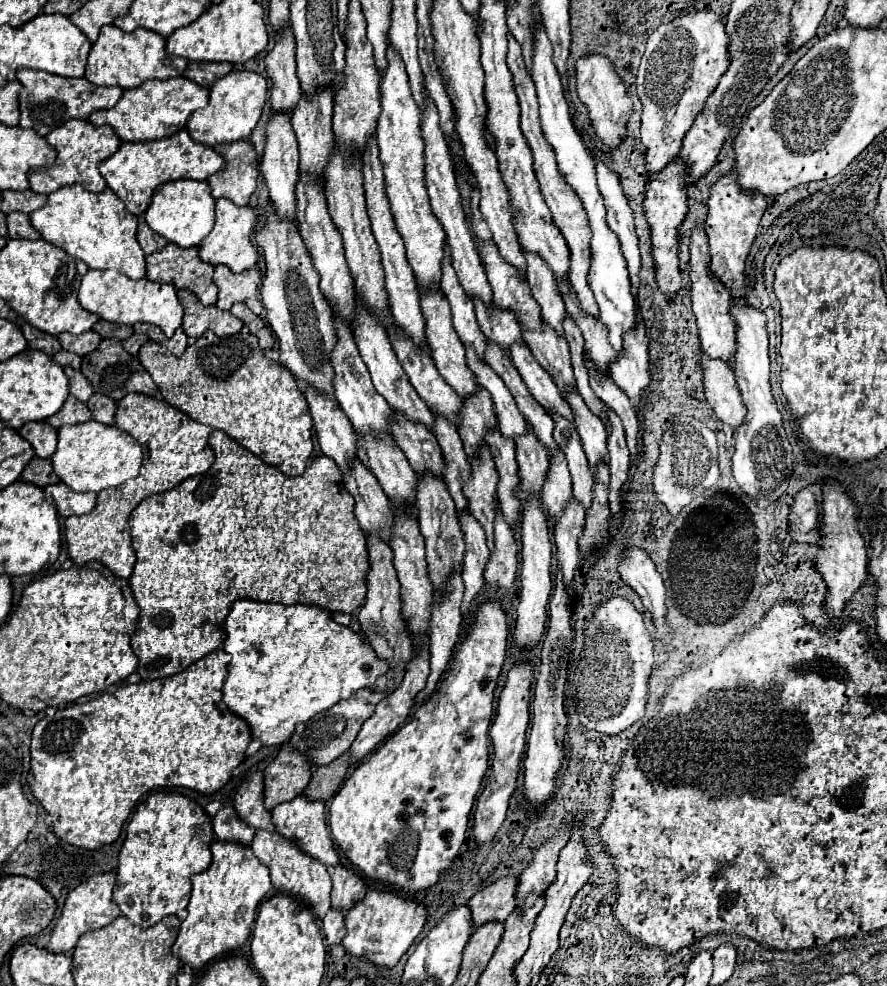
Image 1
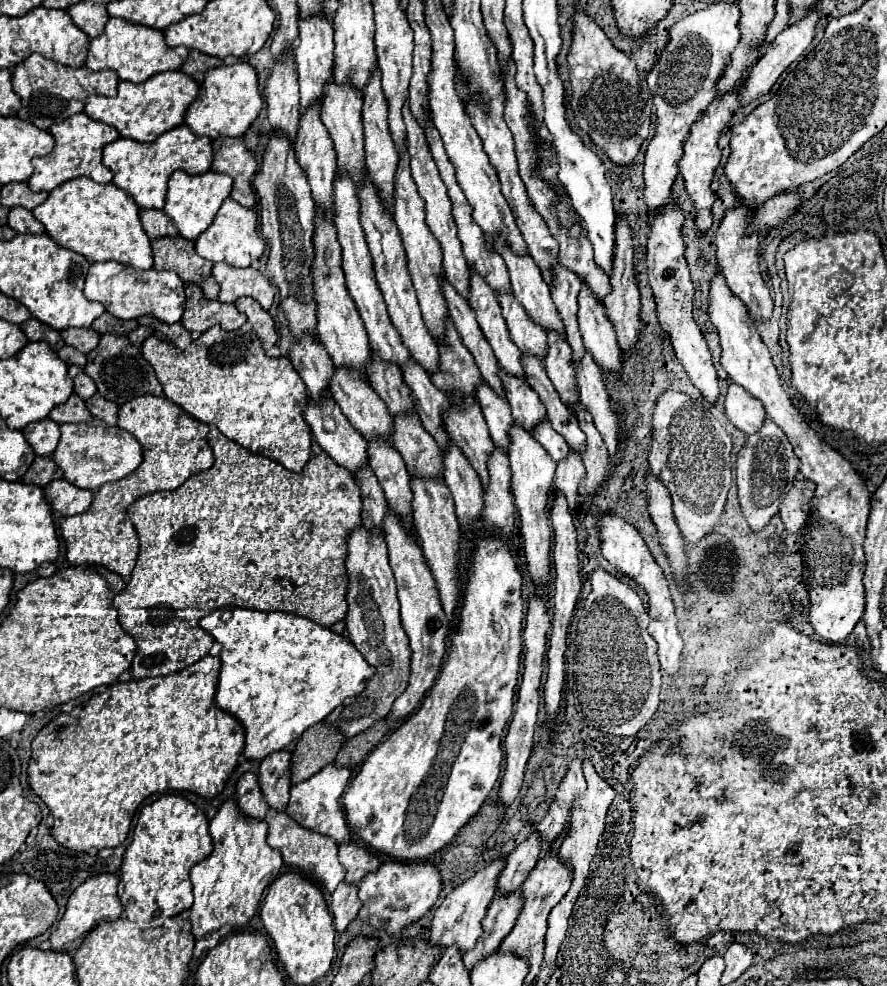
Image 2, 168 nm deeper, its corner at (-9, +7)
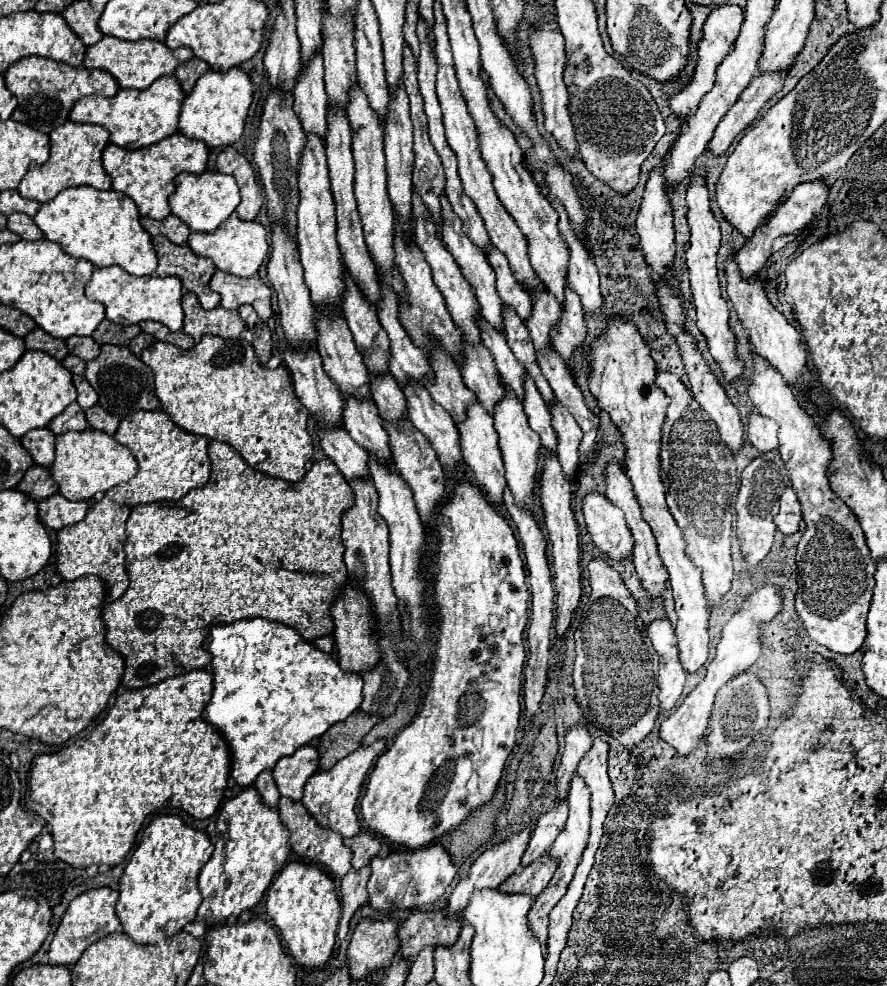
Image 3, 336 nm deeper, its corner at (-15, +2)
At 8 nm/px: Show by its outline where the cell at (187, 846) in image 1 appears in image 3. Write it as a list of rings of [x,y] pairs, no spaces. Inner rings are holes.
[[[156,815],[142,833],[138,849],[132,853],[122,877],[116,915],[122,929],[136,943],[156,943],[168,939],[194,921],[202,903],[198,873],[214,851],[206,833],[182,823],[178,815]]]

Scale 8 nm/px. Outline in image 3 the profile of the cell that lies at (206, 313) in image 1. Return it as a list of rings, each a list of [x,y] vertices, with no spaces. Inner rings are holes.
[[[186,291],[182,297],[184,317],[184,333],[200,339],[208,333],[224,337],[224,339],[238,339],[242,331],[246,331],[244,321],[240,321],[238,311],[226,311],[222,307],[214,307],[204,311],[198,297],[192,291]]]

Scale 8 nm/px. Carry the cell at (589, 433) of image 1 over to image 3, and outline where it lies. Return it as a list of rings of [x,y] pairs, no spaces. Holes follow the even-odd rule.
[[[548,289],[544,291],[532,291],[532,313],[524,321],[536,351],[544,351],[550,347],[550,329],[560,317],[560,303]]]

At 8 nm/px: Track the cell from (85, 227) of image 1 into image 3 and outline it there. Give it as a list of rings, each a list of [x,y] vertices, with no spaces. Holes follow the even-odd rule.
[[[74,187],[60,191],[56,199],[44,203],[40,211],[34,215],[34,223],[42,229],[44,237],[52,243],[58,243],[64,253],[76,257],[76,259],[86,259],[94,263],[96,267],[110,267],[118,265],[126,269],[132,275],[152,275],[156,271],[156,253],[152,249],[152,239],[140,225],[140,215],[130,197],[124,197],[122,193],[116,191],[98,191],[90,187]]]

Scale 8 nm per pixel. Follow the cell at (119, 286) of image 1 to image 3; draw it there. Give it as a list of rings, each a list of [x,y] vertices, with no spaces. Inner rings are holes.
[[[122,267],[94,269],[86,283],[86,297],[106,307],[106,319],[120,325],[136,325],[140,321],[160,321],[170,331],[180,331],[184,323],[184,311],[180,305],[182,285],[178,277],[136,277],[126,273]]]

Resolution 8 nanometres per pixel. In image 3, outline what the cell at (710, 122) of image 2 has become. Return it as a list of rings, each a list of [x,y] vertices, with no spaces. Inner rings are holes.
[[[700,169],[700,173],[690,175],[686,203],[690,209],[688,225],[692,229],[690,249],[686,251],[686,265],[688,265],[688,273],[690,273],[690,289],[692,289],[694,307],[696,307],[696,327],[706,337],[708,351],[714,357],[714,361],[718,363],[718,367],[722,369],[726,383],[734,383],[744,373],[744,361],[736,355],[736,335],[732,333],[732,329],[728,325],[728,307],[726,307],[726,301],[722,299],[720,281],[716,275],[716,253],[720,249],[720,227],[718,227],[716,217],[710,211],[708,189],[704,183],[704,169]]]

